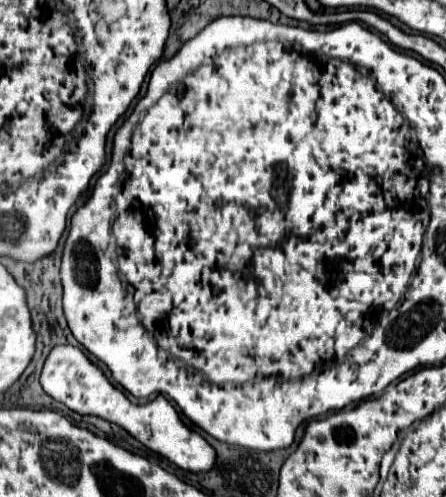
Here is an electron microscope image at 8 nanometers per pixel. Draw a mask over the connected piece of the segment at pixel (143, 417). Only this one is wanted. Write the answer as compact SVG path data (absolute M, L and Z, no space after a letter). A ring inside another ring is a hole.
M64 344L52 348L50 356L44 362L40 384L48 396L52 396L56 402L62 402L72 412L82 416L98 416L102 420L118 424L138 442L142 442L148 450L160 454L182 470L188 470L192 474L204 474L210 472L216 464L214 448L198 432L186 426L186 422L178 416L176 408L164 396L156 396L146 404L132 404L76 346Z

